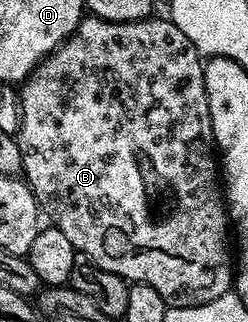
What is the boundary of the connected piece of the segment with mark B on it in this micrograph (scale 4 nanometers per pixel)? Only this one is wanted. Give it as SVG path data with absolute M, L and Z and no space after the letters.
M93 16L83 17L73 34L61 42L20 86L21 118L16 141L22 157L21 173L28 183L34 199L43 211L50 213L49 221L72 240L75 251L94 262L100 268L125 278L127 283L146 282L163 300L175 306L208 304L216 296L224 296L232 290L232 250L226 247L228 234L228 210L224 205L224 190L220 185L220 162L216 157L216 143L208 100L204 88L204 62L198 49L176 28L173 22L147 16L136 22L109 22Z

